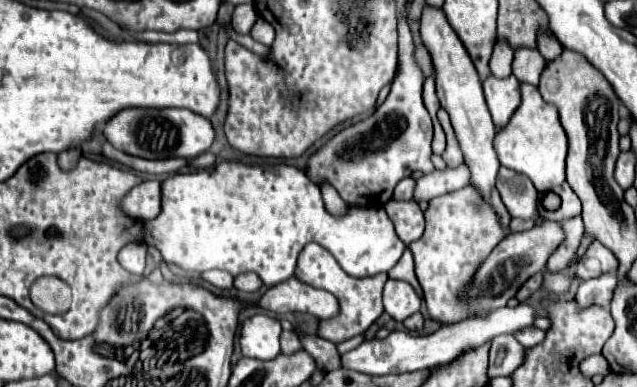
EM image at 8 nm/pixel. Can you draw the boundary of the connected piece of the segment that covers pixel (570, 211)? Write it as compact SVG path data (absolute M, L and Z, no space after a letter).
M567 182L561 184L561 186L557 186L555 192L557 192L557 194L561 196L561 200L563 200L561 208L555 210L555 212L547 212L545 208L541 208L541 210L539 210L539 216L541 216L541 218L561 222L561 220L567 220L569 216L579 216L579 214L581 214L581 200L579 200L577 194L569 188Z

